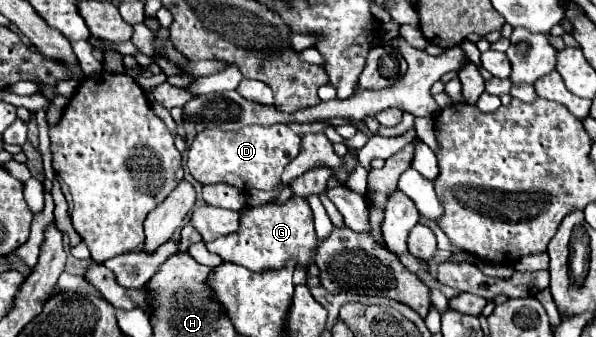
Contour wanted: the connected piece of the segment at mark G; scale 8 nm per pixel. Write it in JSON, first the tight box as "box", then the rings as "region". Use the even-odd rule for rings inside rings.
{"box":[206,197,316,271],"region":[[[292,197],[284,203],[268,203],[258,207],[244,207],[240,213],[240,231],[224,235],[216,241],[206,243],[208,251],[220,255],[224,261],[242,265],[252,271],[278,271],[288,261],[296,261],[296,269],[310,263],[316,247],[316,229],[312,209],[304,197]]]}

